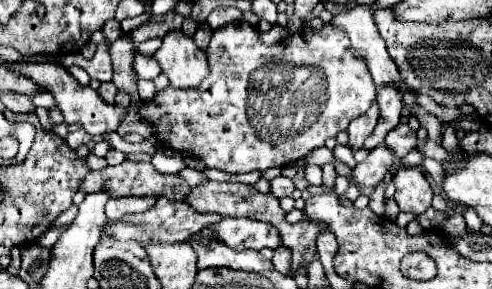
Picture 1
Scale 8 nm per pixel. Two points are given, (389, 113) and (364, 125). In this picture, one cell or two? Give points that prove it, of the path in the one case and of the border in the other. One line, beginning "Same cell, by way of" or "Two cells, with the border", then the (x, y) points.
Two cells, with the border (362, 149), (364, 140), (372, 134), (379, 120), (380, 109), (377, 107), (376, 101)

